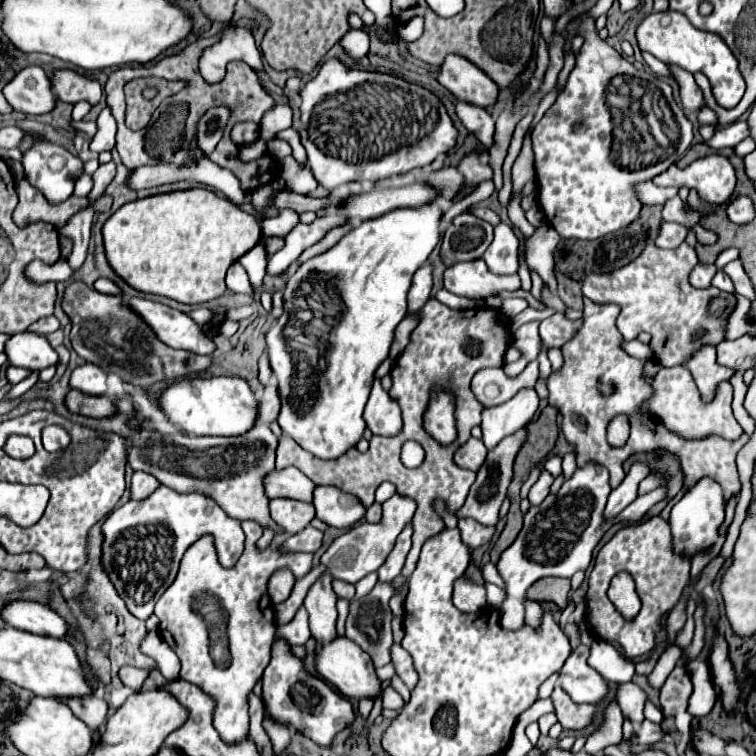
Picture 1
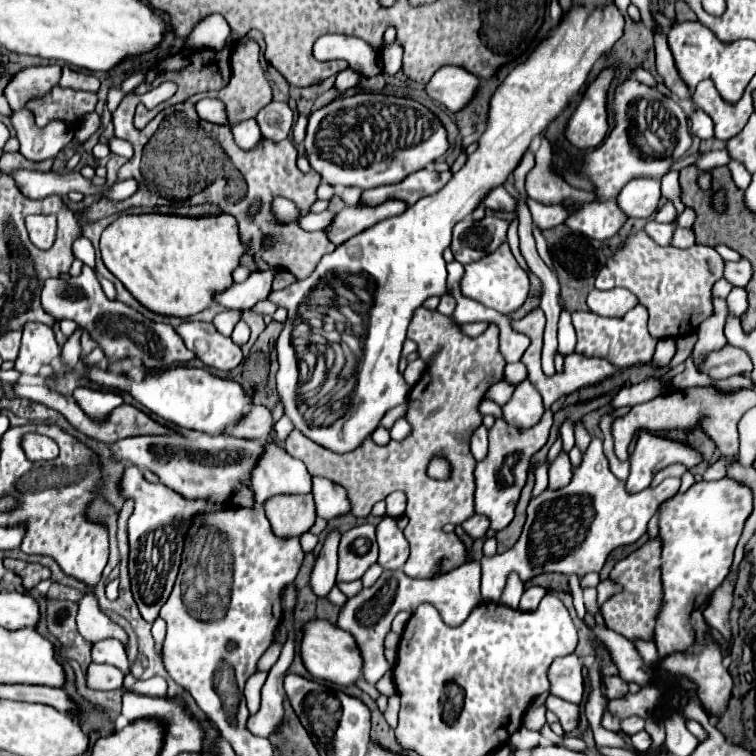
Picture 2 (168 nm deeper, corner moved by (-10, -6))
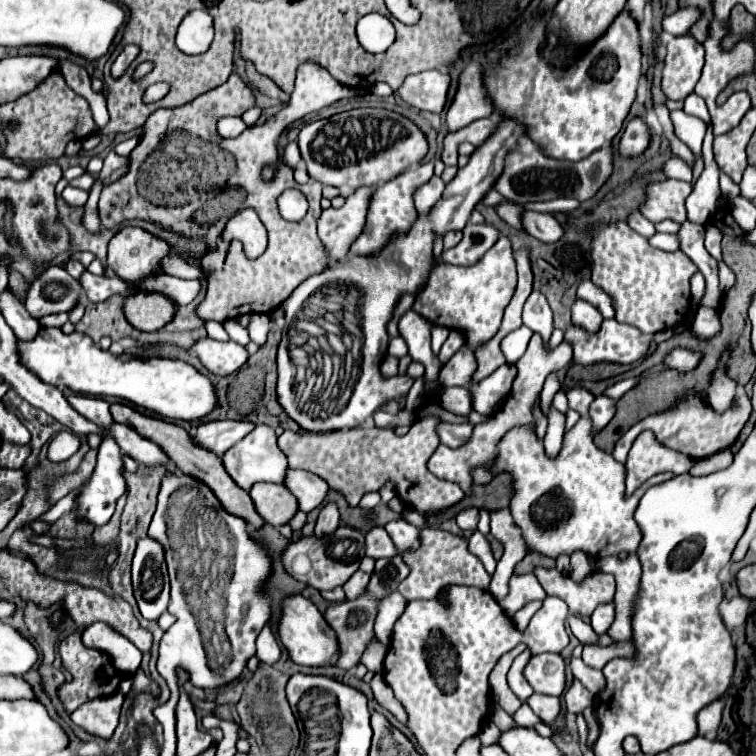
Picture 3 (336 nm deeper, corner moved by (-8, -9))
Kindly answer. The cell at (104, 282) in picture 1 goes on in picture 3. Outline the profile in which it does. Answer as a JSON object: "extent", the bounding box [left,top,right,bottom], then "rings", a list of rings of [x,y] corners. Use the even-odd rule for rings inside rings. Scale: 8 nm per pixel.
{"extent":[80,271,124,301],"rings":[[[88,271],[80,277],[80,285],[84,285],[86,297],[90,301],[106,301],[110,295],[124,291],[124,283],[118,277],[106,277],[106,275],[96,277]]]}

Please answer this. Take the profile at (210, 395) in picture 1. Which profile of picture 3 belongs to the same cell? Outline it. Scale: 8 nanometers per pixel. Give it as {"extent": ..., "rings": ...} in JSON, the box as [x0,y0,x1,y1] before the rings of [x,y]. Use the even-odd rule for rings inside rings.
{"extent":[20,327,220,421],"rings":[[[42,327],[36,341],[20,341],[20,357],[28,369],[50,385],[64,383],[74,393],[120,397],[142,409],[158,413],[164,419],[198,421],[220,407],[212,381],[198,373],[192,365],[162,357],[126,357],[126,353],[112,355],[110,351],[102,351],[88,335],[78,331],[64,335],[60,329]]]}

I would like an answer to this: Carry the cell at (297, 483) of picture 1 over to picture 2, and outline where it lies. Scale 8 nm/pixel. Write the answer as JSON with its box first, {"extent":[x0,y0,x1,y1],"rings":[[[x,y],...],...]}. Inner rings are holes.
{"extent":[250,428,312,504],"rings":[[[274,428],[264,440],[262,458],[258,460],[258,466],[250,472],[250,488],[258,504],[274,494],[308,494],[312,490],[306,466],[284,450]]]}

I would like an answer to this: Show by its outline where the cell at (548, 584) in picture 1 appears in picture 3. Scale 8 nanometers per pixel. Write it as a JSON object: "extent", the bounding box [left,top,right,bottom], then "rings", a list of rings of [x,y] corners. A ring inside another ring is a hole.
{"extent":[514,553,555,575],"rings":[[[528,553],[528,555],[526,555],[526,557],[524,557],[524,559],[522,559],[522,561],[516,565],[514,573],[522,575],[532,573],[536,567],[551,569],[555,566],[555,560],[553,559],[548,557],[538,557],[536,553]]]}

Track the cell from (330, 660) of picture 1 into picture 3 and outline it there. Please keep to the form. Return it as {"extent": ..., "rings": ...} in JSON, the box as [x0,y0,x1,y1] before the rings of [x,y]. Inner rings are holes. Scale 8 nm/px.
{"extent":[280,595,340,667],"rings":[[[294,595],[290,599],[284,599],[282,603],[282,619],[280,619],[280,641],[290,653],[290,659],[296,665],[304,667],[326,667],[334,665],[340,657],[340,645],[334,629],[324,621],[322,613],[316,609],[316,605],[302,597]]]}

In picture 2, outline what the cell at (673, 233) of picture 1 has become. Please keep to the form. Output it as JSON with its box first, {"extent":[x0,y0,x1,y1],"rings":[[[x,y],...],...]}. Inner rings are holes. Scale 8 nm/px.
{"extent":[644,220,674,246],"rings":[[[648,220],[646,226],[644,226],[644,232],[660,246],[670,246],[670,240],[672,240],[672,232],[674,232],[674,226],[672,224],[658,224],[654,220]]]}

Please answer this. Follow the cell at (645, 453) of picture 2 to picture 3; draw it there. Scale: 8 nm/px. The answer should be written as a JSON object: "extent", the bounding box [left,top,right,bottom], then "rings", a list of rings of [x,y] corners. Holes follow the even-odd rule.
{"extent":[614,389,752,463],"rings":[[[740,389],[732,407],[724,413],[724,415],[716,415],[714,409],[704,403],[700,399],[700,395],[696,393],[688,393],[688,395],[682,395],[682,399],[678,401],[678,405],[672,409],[672,411],[666,411],[666,413],[660,413],[660,415],[650,415],[646,419],[642,419],[640,423],[636,423],[632,429],[628,429],[622,439],[616,443],[614,447],[614,459],[618,463],[626,463],[626,457],[628,457],[628,451],[634,443],[634,439],[642,433],[642,431],[652,431],[656,435],[656,439],[666,445],[668,449],[674,449],[674,451],[680,451],[684,453],[686,457],[694,459],[694,461],[700,461],[700,459],[706,459],[722,449],[728,449],[740,435],[744,423],[748,421],[750,417],[750,411],[752,411],[752,405],[750,405],[750,399],[746,397],[746,393]]]}

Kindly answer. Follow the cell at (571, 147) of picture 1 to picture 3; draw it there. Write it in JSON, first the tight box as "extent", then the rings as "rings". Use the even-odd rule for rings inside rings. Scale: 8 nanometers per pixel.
{"extent":[616,117,652,159],"rings":[[[634,117],[624,129],[624,133],[622,133],[620,141],[618,141],[616,153],[620,157],[624,157],[624,159],[632,159],[632,157],[642,155],[650,147],[650,143],[652,143],[650,127],[646,125],[644,119]]]}

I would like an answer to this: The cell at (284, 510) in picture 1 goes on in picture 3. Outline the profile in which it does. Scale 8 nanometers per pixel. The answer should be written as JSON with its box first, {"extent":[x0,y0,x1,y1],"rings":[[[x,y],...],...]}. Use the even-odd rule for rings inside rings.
{"extent":[250,483,300,527],"rings":[[[276,483],[254,485],[250,489],[250,497],[256,505],[258,515],[274,527],[288,525],[294,519],[296,511],[300,509],[298,499],[284,485]]]}

